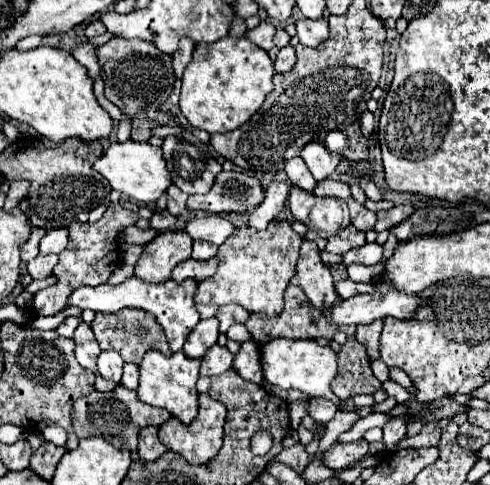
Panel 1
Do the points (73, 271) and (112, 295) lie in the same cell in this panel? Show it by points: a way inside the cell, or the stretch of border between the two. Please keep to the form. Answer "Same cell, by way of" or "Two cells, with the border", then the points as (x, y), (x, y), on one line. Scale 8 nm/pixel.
Two cells, with the border (61, 311), (61, 309), (66, 305), (67, 299), (70, 298), (70, 294), (74, 292), (74, 290), (82, 288), (82, 286), (94, 287), (108, 283)

